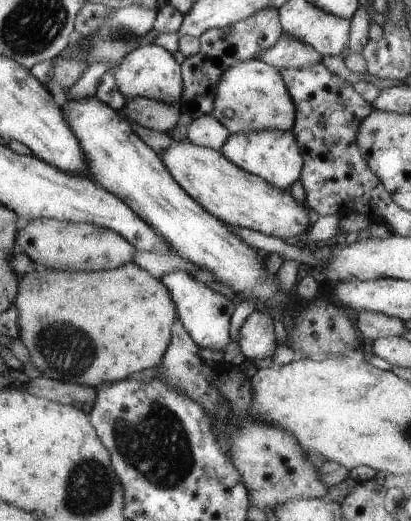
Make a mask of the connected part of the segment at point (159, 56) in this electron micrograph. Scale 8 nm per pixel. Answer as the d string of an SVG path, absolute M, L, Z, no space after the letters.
M147 43L133 49L118 62L112 73L127 101L132 98L144 98L177 108L181 104L184 86L180 64L168 50L158 44Z

